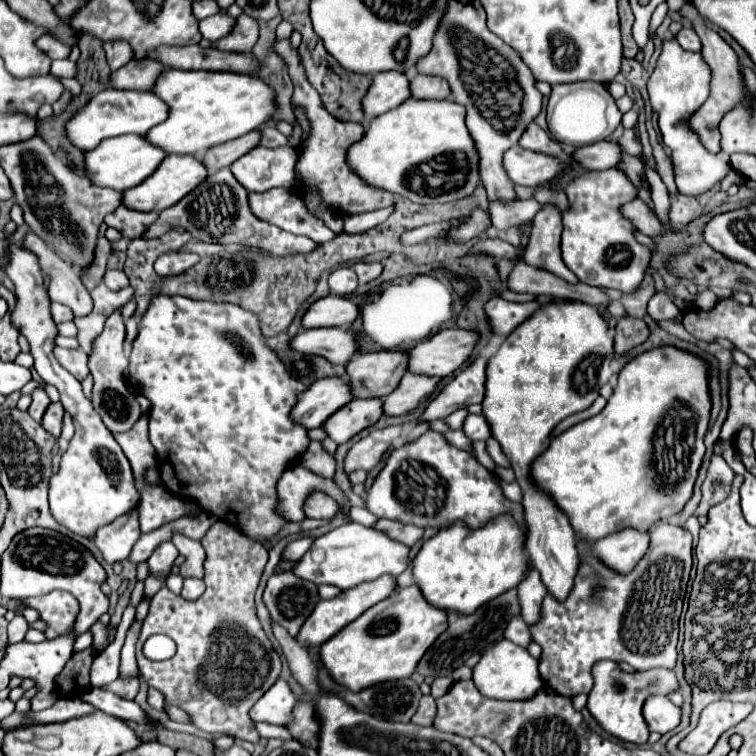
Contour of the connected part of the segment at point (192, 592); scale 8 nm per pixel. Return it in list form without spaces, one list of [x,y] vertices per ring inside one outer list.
[[[184,579],[184,587],[182,587],[182,597],[184,599],[198,599],[204,593],[204,581],[202,579]]]

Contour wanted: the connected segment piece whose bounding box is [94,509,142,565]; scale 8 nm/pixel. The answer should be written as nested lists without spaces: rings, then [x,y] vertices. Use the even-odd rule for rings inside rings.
[[[134,509],[128,515],[116,519],[114,523],[100,527],[96,531],[94,543],[100,549],[102,557],[110,565],[114,565],[114,563],[122,563],[130,555],[130,551],[132,551],[134,543],[140,539],[140,535],[142,535],[142,531],[138,527],[138,509]]]

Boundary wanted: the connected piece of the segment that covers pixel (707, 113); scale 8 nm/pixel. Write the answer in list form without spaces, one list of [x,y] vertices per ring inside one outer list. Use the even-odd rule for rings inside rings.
[[[686,4],[679,11],[683,17],[688,17],[692,22],[693,29],[700,35],[700,41],[702,41],[702,57],[704,61],[708,63],[710,71],[712,71],[712,81],[710,81],[710,97],[706,99],[706,103],[696,111],[696,115],[692,117],[692,127],[698,131],[698,135],[706,141],[710,141],[712,137],[716,137],[714,141],[718,141],[720,137],[720,129],[718,129],[718,123],[720,119],[732,111],[732,107],[736,105],[752,105],[752,101],[748,99],[746,91],[744,91],[744,81],[742,81],[742,75],[740,75],[740,63],[738,63],[738,57],[734,53],[734,49],[716,33],[712,31],[710,27],[706,27],[705,20],[699,15],[696,8],[691,4]],[[710,137],[710,139],[708,139]]]

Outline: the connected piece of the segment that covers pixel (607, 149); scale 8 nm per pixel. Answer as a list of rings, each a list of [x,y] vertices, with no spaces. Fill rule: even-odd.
[[[600,141],[592,143],[590,147],[578,147],[572,153],[572,157],[582,169],[596,169],[596,171],[618,165],[620,155],[622,155],[620,145],[614,145],[612,141]]]

